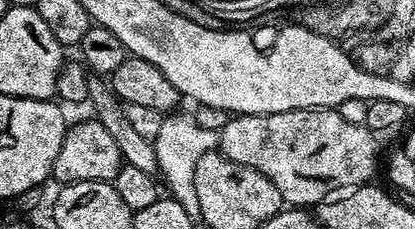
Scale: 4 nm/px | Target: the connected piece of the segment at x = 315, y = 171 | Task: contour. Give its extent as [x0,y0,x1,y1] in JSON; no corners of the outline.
[220,108,378,208]

